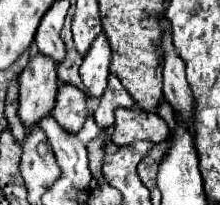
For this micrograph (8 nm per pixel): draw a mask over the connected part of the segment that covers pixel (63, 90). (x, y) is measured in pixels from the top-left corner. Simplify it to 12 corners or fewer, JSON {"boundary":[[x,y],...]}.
{"boundary":[[61,83],[51,115],[65,131],[87,119],[87,95]]}

